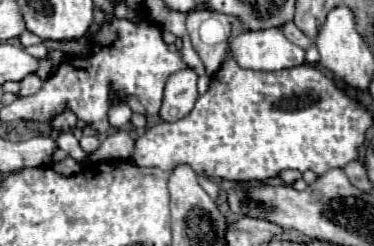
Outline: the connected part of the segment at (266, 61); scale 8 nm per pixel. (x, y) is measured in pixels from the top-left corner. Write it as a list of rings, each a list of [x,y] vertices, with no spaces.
[[[279,28],[243,32],[231,40],[229,50],[241,68],[283,70],[305,62],[305,50],[289,42]]]

